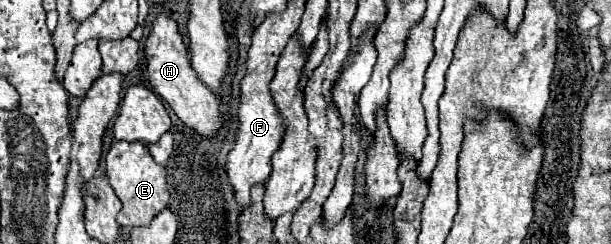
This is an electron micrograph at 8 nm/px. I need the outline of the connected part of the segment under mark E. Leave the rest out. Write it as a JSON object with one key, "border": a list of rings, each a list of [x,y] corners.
{"border":[[[115,141],[105,155],[107,165],[107,177],[111,187],[115,189],[117,197],[123,203],[123,209],[117,215],[117,223],[123,227],[141,227],[149,225],[151,217],[155,217],[159,211],[163,211],[169,203],[169,191],[167,191],[167,173],[165,167],[153,161],[151,153],[147,151],[147,145],[137,141]]]}

